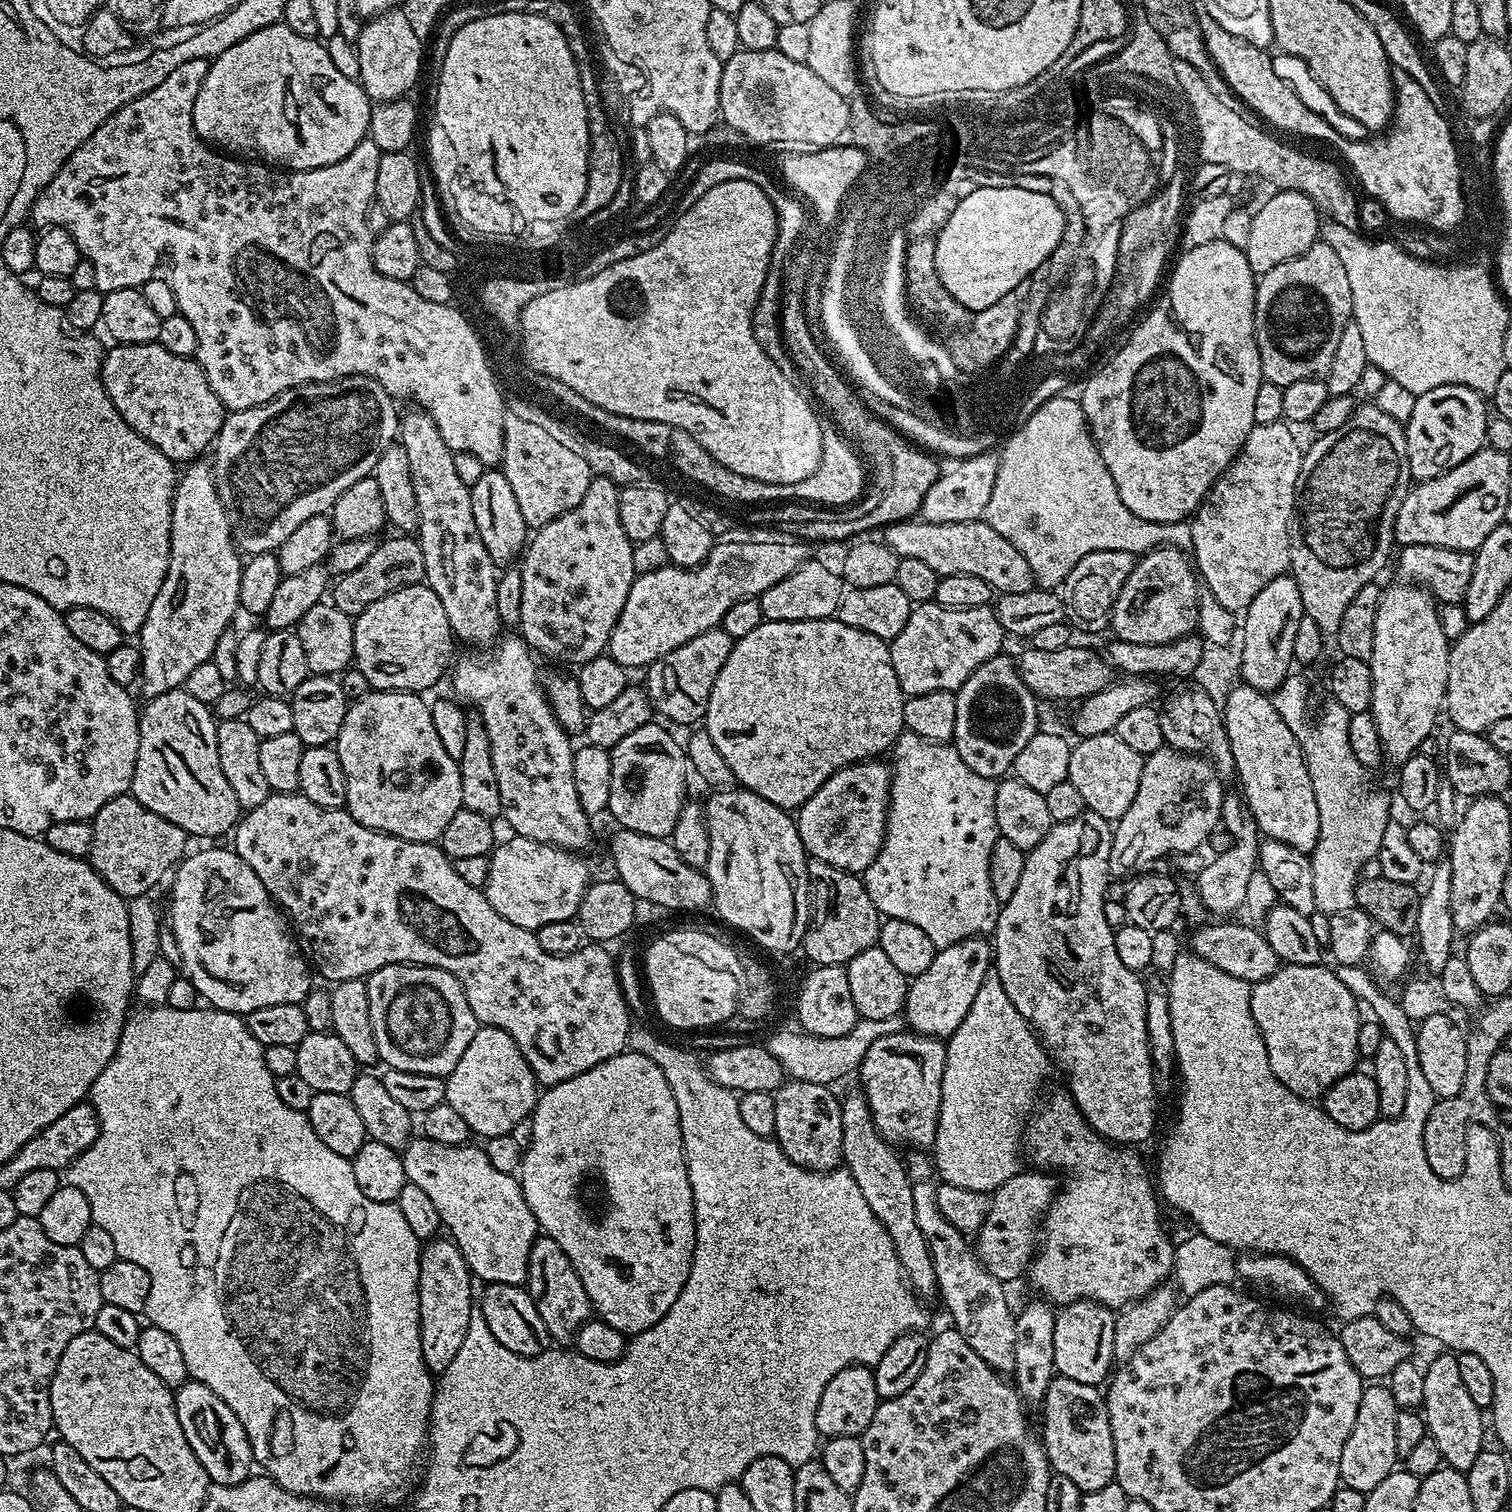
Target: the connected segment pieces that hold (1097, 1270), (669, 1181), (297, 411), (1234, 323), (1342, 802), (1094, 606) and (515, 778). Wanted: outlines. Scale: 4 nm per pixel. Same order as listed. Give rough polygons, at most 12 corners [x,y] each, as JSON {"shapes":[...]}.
{"shapes":[[[1071,1095],[1022,1132],[1064,1172],[1026,1280],[1119,1310],[1172,1276],[1139,1151]],[[625,1050],[539,1093],[518,1179],[628,1338],[690,1278],[674,1090]],[[374,378],[228,412],[210,456],[237,549],[275,552],[397,439]],[[1172,268],[1078,396],[1118,498],[1187,521],[1264,380],[1256,273]],[[1290,674],[1272,705],[1298,738],[1319,816],[1314,902],[1355,907],[1392,813],[1350,747],[1351,713],[1310,718]],[[1094,550],[1062,585],[1077,633],[1111,625],[1112,607],[1136,562]],[[519,635],[451,665],[511,831],[583,853],[573,737]]]}

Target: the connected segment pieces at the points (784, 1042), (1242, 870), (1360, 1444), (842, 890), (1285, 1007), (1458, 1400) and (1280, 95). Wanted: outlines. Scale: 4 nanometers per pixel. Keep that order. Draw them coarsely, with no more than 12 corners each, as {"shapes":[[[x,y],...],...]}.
{"shapes":[[[900,1016],[857,1019],[838,1038],[776,1032],[766,1047],[791,1079],[835,1085]],[[1225,795],[1230,850],[1197,874],[1201,909],[1228,918],[1245,907],[1262,833],[1243,795]],[[1388,1386],[1365,1387],[1340,1483],[1367,1494],[1397,1467]],[[808,861],[813,965],[877,947],[882,917],[863,879]],[[1324,966],[1252,985],[1274,1078],[1315,1101],[1357,1067],[1361,1005]],[[1455,1355],[1436,1358],[1427,1435],[1468,1473],[1486,1448],[1485,1417]],[[1198,19],[1206,50],[1233,94],[1273,129],[1321,140],[1346,137],[1274,74],[1272,56]]]}

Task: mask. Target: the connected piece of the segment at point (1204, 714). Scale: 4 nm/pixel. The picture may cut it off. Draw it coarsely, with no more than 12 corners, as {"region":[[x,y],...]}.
{"region":[[1193,682],[1160,706],[1165,745],[1210,757],[1222,780],[1236,763],[1217,701]]}

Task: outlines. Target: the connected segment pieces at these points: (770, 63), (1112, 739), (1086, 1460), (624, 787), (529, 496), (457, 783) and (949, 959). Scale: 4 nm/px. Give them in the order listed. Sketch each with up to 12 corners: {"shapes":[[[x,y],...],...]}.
{"shapes":[[[770,50],[723,61],[720,115],[753,144],[835,145],[848,101]],[[1115,732],[1072,744],[1068,780],[1087,811],[1130,810],[1144,757]],[[1057,1375],[1042,1407],[1053,1473],[1116,1478],[1105,1393]],[[663,728],[610,749],[608,812],[621,828],[671,837],[690,765]],[[509,414],[499,467],[532,530],[586,498],[585,459]],[[370,690],[334,745],[362,826],[439,841],[462,806],[429,701]],[[979,936],[939,949],[911,977],[917,1036],[952,1036],[993,964]]]}

